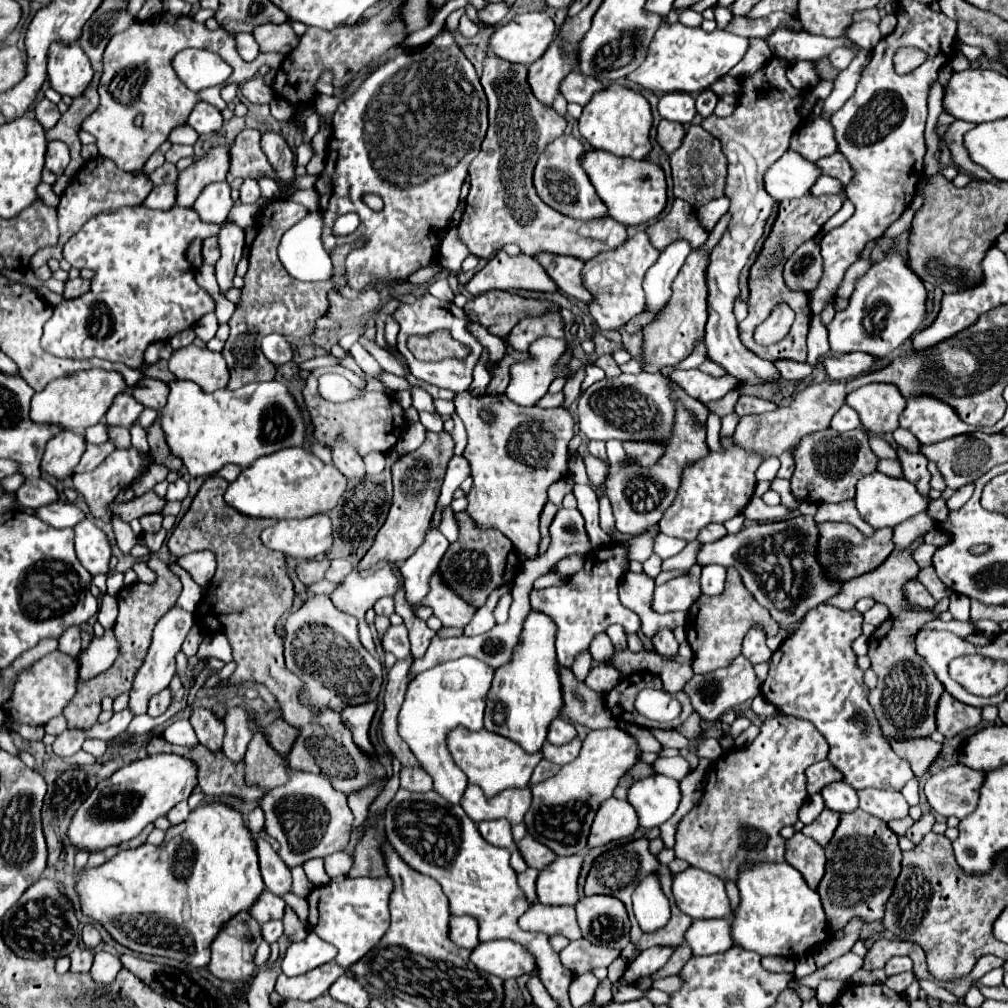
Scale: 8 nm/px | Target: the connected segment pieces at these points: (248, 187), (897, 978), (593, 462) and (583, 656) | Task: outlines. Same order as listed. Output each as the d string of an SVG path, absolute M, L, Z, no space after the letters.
M245 178L239 192L240 201L244 204L255 203L260 198L260 187L252 178Z
M903 972L903 974L889 976L887 982L885 982L885 986L889 986L891 990L895 990L895 992L901 994L901 992L905 992L913 982L915 982L915 974L913 974L913 972Z
M587 454L585 458L583 458L583 462L585 462L586 473L593 482L593 484L601 484L603 480L605 480L605 474L607 474L607 466L605 466L605 462L601 462L599 458L593 458L591 454Z
M583 650L583 652L579 652L577 656L575 656L575 662L573 662L573 672L577 674L577 678L579 680L585 680L585 676L587 676L587 672L589 672L589 668L591 668L591 654L589 654L589 650Z

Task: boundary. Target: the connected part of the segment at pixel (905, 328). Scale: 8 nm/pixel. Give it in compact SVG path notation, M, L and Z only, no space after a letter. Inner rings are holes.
M895 254L873 264L873 268L855 282L849 306L835 314L829 330L829 344L835 354L865 352L883 358L899 348L925 320L927 290L919 276Z

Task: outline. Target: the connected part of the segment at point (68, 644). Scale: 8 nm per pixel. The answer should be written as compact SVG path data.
M69 626L59 636L59 650L65 654L79 656L79 652L81 652L81 628L79 626Z

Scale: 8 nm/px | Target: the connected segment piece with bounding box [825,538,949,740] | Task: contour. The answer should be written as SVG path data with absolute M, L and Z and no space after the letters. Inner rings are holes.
M919 538L905 552L899 552L899 554L891 552L891 556L877 570L873 570L873 574L853 578L853 582L847 582L839 590L839 594L835 594L833 598L829 598L825 602L825 604L833 604L833 606L847 611L853 609L859 599L873 597L877 602L883 602L889 606L889 612L891 612L889 618L869 638L871 668L879 676L877 688L871 690L871 694L869 694L869 702L877 714L877 720L883 726L883 732L887 734L887 740L929 736L935 730L937 700L945 692L945 686L937 680L935 672L929 668L925 658L921 658L917 654L915 636L925 626L925 622L935 620L941 612L945 612L949 608L949 598L939 600L933 608L921 608L917 604L911 604L903 592L903 586L909 580L917 578L919 566L911 558L911 552L921 542L923 542L923 538Z

